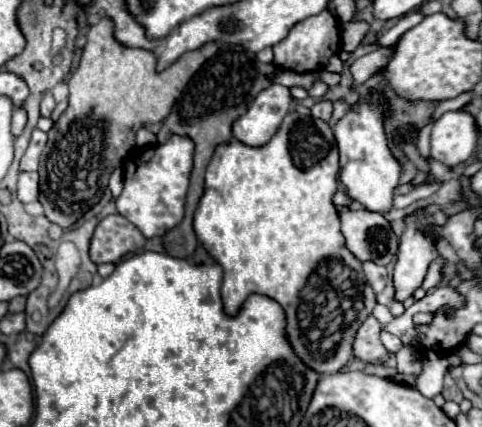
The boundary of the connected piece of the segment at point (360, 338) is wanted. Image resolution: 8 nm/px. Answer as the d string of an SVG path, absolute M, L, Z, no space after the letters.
M370 315L360 325L360 329L356 333L356 339L354 339L354 357L358 357L364 363L374 363L374 361L386 363L390 359L390 355L388 355L386 347L380 341L380 331L382 331L380 321L374 315Z

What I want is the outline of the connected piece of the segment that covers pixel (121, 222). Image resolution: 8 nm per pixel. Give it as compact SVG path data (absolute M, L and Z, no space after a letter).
M122 215L104 217L90 241L90 259L100 263L118 263L122 257L144 249L144 235Z

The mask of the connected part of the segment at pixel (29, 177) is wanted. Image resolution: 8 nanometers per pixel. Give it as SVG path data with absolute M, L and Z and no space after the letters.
M20 173L18 179L18 199L22 203L38 201L38 173Z

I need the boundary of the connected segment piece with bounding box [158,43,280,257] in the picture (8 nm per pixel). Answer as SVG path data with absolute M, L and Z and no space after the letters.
M222 43L218 53L214 57L210 57L200 69L198 73L190 79L188 87L184 89L182 97L176 101L176 105L172 107L170 115L164 119L164 125L158 133L158 143L166 141L166 137L170 135L188 135L194 143L196 143L196 153L194 153L194 169L192 169L192 177L190 177L190 189L188 189L188 197L186 197L186 215L182 219L180 225L176 225L172 231L166 233L164 237L164 245L166 251L172 257L188 257L194 253L196 249L196 235L194 235L194 227L192 227L192 219L194 219L194 211L198 207L198 201L204 193L204 187L200 187L200 183L204 181L204 173L206 167L214 155L216 145L232 141L232 123L234 117L240 117L242 113L246 113L248 105L254 101L254 97L272 85L272 75L280 73L280 69L274 63L262 63L256 59L256 53L240 47L240 45L228 45Z

